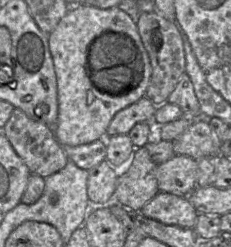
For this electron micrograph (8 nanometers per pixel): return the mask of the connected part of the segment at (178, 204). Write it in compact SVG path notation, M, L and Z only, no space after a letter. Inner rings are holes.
M160 191L140 211L145 217L163 224L191 229L199 215L187 196Z

